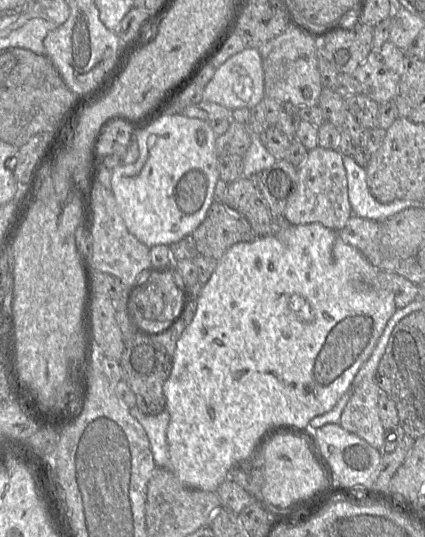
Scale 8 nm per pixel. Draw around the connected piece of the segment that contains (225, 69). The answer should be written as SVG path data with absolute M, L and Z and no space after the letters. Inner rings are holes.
M246 47L241 52L229 57L216 68L212 79L203 90L203 101L217 103L229 110L253 108L264 98L264 74L259 50Z

